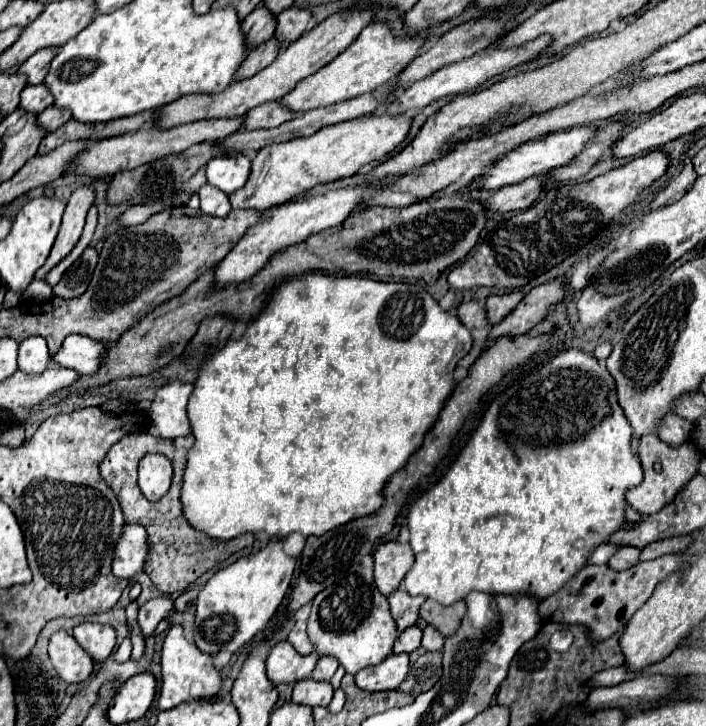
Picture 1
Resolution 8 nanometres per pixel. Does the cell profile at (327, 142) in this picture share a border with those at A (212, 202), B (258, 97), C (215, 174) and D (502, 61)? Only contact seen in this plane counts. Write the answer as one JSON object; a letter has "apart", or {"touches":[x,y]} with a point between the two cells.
{"A":{"touches":[229,201]},"B":"apart","C":{"touches":[247,178]},"D":{"touches":[398,114]}}

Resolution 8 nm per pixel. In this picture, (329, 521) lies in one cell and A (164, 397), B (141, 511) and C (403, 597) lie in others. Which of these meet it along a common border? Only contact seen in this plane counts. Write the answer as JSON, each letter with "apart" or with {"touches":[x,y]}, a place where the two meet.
{"A":{"touches":[187,412]},"B":{"touches":[183,514]},"C":"apart"}

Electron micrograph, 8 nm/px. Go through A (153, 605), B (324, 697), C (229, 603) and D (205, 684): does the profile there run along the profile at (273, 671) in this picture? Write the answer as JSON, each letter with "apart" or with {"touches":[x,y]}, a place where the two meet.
{"A":"apart","B":{"touches":[302,679]},"C":"apart","D":"apart"}

